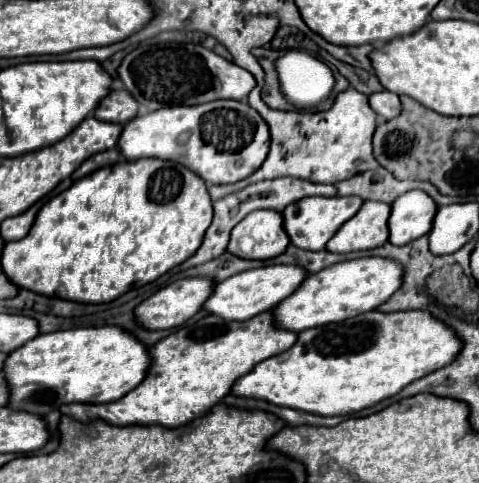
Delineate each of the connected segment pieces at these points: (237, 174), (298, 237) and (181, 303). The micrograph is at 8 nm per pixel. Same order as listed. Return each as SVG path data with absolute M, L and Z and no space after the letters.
M211 101L195 107L165 107L159 111L153 111L149 115L137 117L129 121L123 127L123 133L119 137L119 151L127 161L143 159L143 157L155 157L155 159L167 159L175 161L193 173L197 173L207 185L225 185L225 183L237 183L257 171L263 165L263 159L269 151L269 127L263 121L263 117L241 101Z
M305 197L299 203L291 203L283 211L283 227L295 247L321 251L325 249L327 241L337 233L337 229L361 209L361 205L361 197Z
M191 277L191 279L179 279L163 289L159 289L157 293L153 293L151 297L147 297L143 303L139 303L135 307L135 321L139 327L149 329L149 331L159 331L159 329L175 329L181 327L187 319L191 319L201 305L205 303L207 295L211 295L213 291L213 281L207 277Z

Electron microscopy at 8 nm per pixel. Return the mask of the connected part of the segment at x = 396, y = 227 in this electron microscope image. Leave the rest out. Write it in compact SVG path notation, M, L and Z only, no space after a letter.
M407 191L391 203L389 241L393 245L407 245L431 231L437 213L435 201L423 191Z

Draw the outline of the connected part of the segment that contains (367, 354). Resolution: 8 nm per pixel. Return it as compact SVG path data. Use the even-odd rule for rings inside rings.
M369 311L341 323L323 325L315 329L301 331L297 341L285 353L265 359L263 363L255 365L247 375L239 377L231 387L231 395L247 397L247 399L263 399L267 403L289 407L313 415L335 417L335 415L351 415L365 407L371 407L387 397L397 395L403 387L411 381L445 367L455 359L461 351L459 337L441 321L437 321L427 311L397 311L397 313L381 313Z

